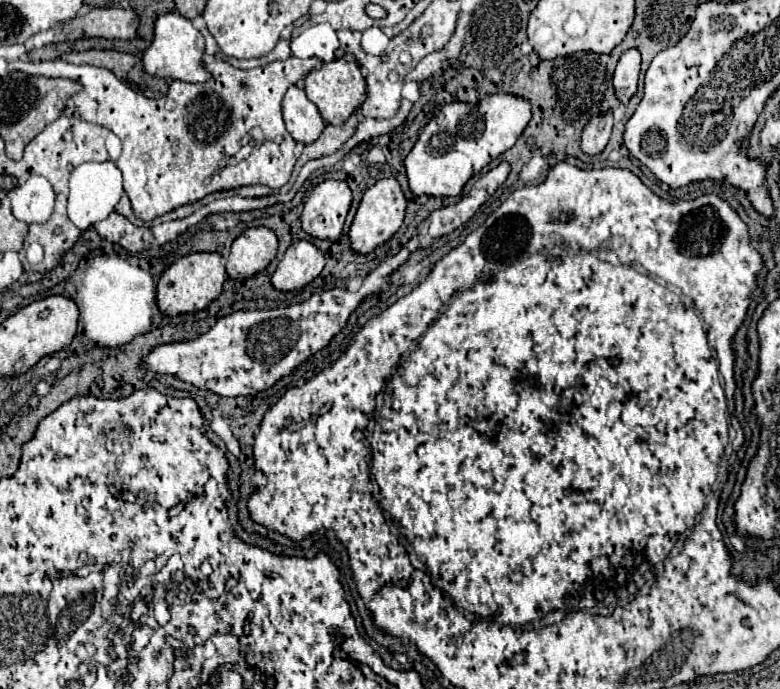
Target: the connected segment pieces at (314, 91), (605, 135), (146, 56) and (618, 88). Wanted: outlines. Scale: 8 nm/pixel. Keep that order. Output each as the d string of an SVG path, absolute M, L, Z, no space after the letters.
M345 55L341 59L333 59L329 63L323 63L321 69L313 69L305 77L305 93L307 97L317 105L321 117L331 125L341 125L349 115L355 113L357 107L365 101L365 79L359 71L359 65L353 55Z
M605 111L593 119L583 129L581 135L581 149L587 155L597 155L605 149L611 137L611 127L613 127L613 111Z
M169 11L157 17L153 29L153 41L141 53L141 63L145 73L149 75L157 75L163 79L181 79L187 83L205 83L209 79L209 73L201 65L203 51L205 51L203 35L191 25L189 19L185 19L177 11Z
M627 49L619 57L619 63L617 63L615 75L613 75L613 87L615 87L615 95L621 103L627 103L637 91L639 65L641 65L641 53L637 49Z

